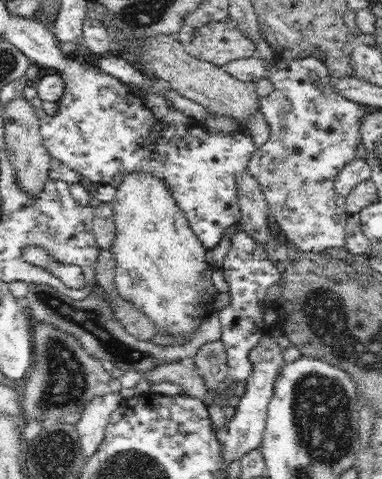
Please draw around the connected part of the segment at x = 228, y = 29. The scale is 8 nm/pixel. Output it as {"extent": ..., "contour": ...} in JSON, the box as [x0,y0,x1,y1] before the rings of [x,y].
{"extent":[188,17,256,67],"contour":[[[227,17],[225,21],[208,22],[194,30],[188,54],[217,67],[256,56],[256,44]]]}

